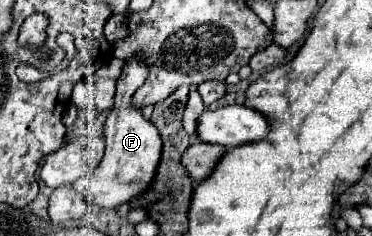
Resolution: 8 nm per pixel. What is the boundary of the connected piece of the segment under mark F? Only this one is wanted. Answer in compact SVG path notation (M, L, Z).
M140 56L126 58L126 64L122 68L122 74L116 84L116 100L114 108L104 124L104 140L106 140L106 152L98 168L90 176L90 190L94 194L94 204L102 208L120 208L122 204L128 204L146 190L150 190L154 182L154 174L160 164L162 156L162 138L156 130L156 126L142 118L140 110L136 110L130 102L132 94L146 82L148 76L148 62Z

